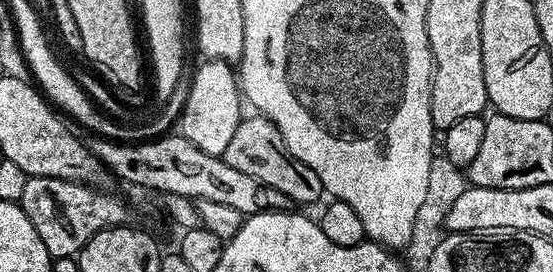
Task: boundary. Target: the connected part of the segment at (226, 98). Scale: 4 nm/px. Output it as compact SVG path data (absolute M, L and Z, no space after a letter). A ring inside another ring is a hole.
M206 59L201 63L203 65L194 73L186 106L183 104L180 109L180 133L208 155L222 157L244 113L240 100L240 81L227 62Z

